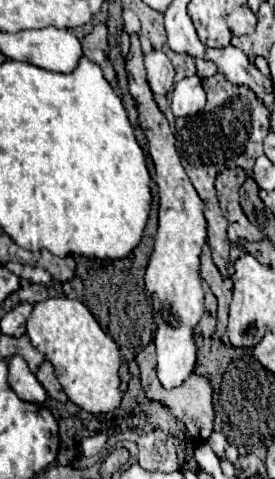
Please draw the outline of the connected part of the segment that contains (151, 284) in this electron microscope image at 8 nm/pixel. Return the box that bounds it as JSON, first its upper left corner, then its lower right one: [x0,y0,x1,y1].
[126,35,206,389]

